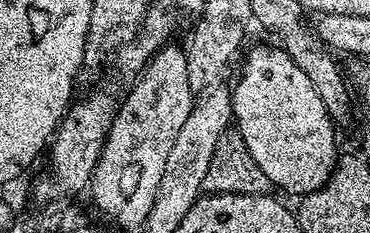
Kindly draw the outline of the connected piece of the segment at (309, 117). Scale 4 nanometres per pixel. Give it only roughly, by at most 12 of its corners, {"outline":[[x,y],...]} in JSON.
{"outline":[[261,47],[233,119],[274,188],[322,187],[335,119],[284,49]]}

